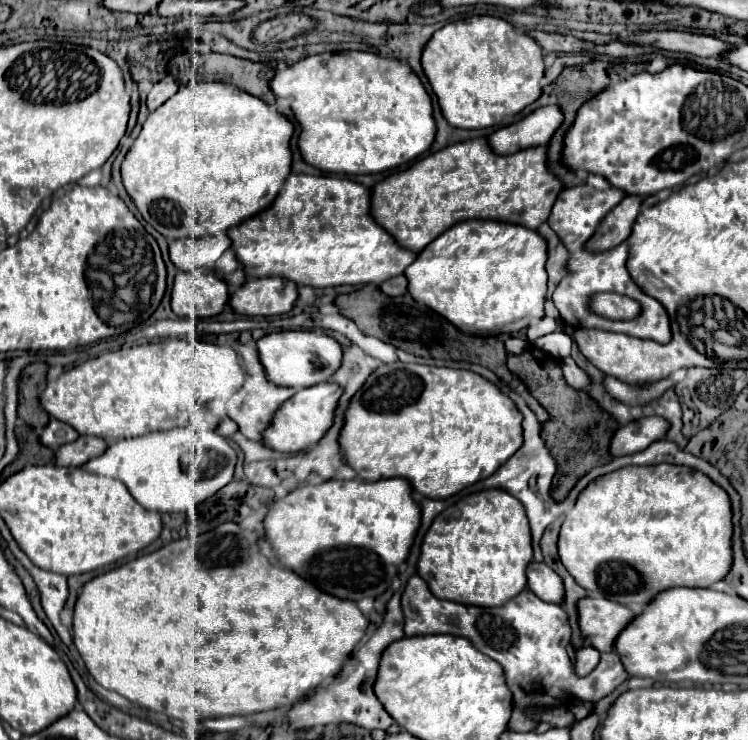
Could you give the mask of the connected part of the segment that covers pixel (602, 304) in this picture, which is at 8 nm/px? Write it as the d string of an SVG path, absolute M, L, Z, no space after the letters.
M596 294L592 296L590 306L596 314L612 320L630 320L640 312L640 304L636 300L620 294Z

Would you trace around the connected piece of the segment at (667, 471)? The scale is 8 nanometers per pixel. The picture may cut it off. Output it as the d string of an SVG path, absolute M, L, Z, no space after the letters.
M656 464L656 466L626 466L622 470L610 472L606 476L600 476L592 480L578 496L574 508L566 514L566 520L560 530L558 538L558 552L560 560L566 566L566 570L574 576L574 580L594 598L608 598L618 604L640 604L648 606L660 592L674 588L674 586L698 586L698 588L710 588L718 580L724 580L724 576L730 572L732 566L732 506L730 496L722 486L718 486L714 480L710 480L706 474L698 470L690 470L686 466L674 466L674 464Z

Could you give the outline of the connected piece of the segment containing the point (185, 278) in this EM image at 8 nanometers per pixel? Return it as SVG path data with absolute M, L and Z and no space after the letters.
M214 270L178 272L172 288L172 310L188 318L212 318L228 304L228 284Z

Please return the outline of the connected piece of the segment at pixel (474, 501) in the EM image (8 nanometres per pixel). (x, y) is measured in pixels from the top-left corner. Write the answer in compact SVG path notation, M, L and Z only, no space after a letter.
M482 490L460 498L452 506L438 514L430 526L422 544L418 574L442 600L482 608L506 604L526 588L526 568L534 558L522 502L504 490Z

